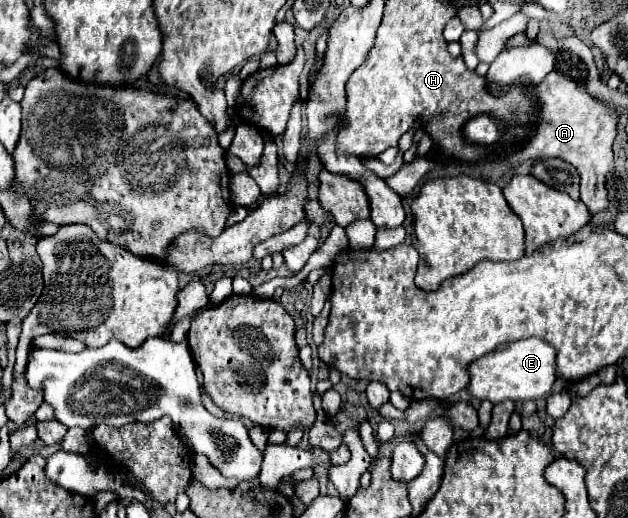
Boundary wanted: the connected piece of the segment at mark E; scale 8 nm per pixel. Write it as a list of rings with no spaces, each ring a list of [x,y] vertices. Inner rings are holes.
[[[536,336],[500,344],[496,350],[472,362],[468,390],[480,400],[490,400],[492,404],[504,400],[538,400],[550,392],[556,382],[556,348]]]

